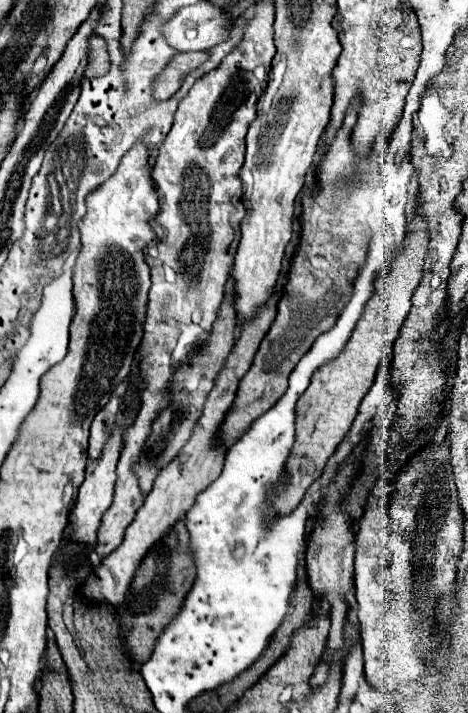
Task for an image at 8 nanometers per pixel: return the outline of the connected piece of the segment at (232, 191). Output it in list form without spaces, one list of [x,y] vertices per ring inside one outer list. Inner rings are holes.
[[[273,2],[257,4],[255,18],[247,24],[241,46],[193,84],[175,112],[173,128],[159,146],[151,170],[153,188],[159,194],[159,212],[151,220],[157,238],[145,248],[145,262],[151,268],[151,288],[143,338],[135,352],[137,368],[123,394],[123,404],[129,406],[137,398],[139,410],[123,434],[115,496],[113,504],[103,514],[95,548],[99,558],[105,558],[121,544],[125,528],[145,500],[133,466],[139,460],[155,416],[169,402],[167,388],[175,366],[179,366],[175,360],[179,338],[187,326],[194,326],[204,334],[203,342],[206,341],[223,302],[223,288],[235,258],[233,250],[239,242],[239,224],[229,224],[233,214],[229,196],[241,200],[243,194],[239,170],[245,158],[245,134],[257,116],[257,100],[267,86],[267,74],[275,56],[273,16]],[[195,314],[201,314],[201,322],[195,322]]]

